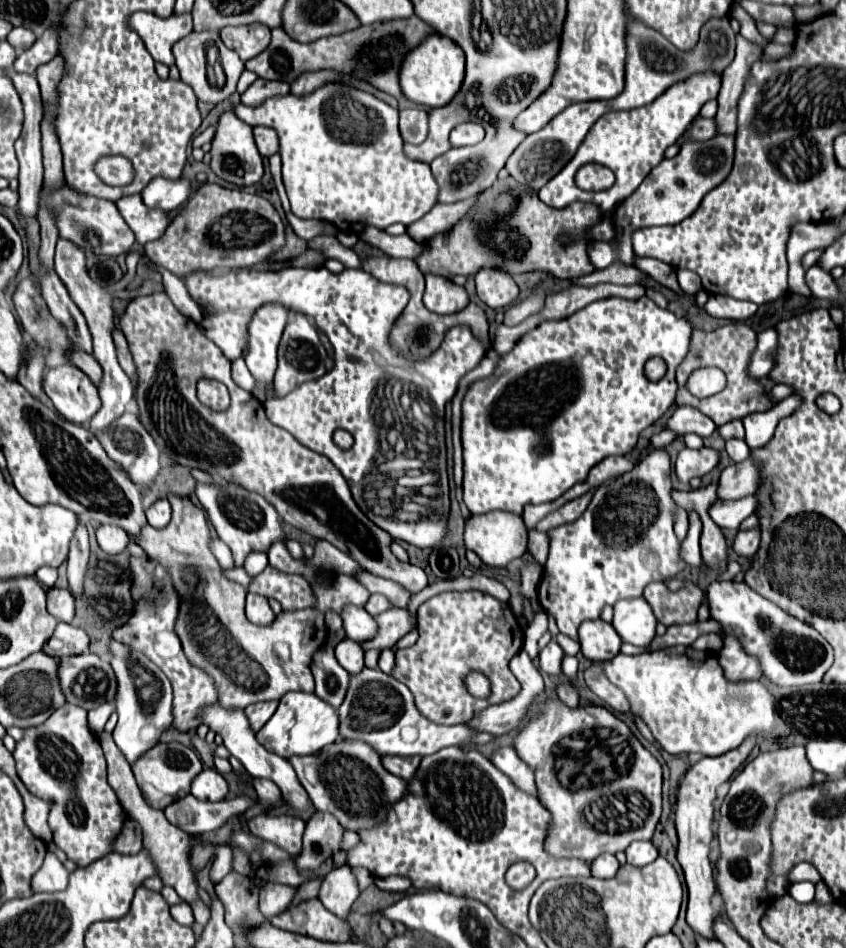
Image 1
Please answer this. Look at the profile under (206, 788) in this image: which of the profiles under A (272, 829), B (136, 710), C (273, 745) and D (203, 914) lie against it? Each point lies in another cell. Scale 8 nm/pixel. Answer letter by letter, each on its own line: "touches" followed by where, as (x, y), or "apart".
A: apart
B: apart
C: apart
D: apart

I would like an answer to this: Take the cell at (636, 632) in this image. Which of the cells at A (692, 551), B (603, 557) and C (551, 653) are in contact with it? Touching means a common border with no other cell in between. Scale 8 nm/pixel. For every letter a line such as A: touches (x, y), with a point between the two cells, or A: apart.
A: apart
B: touches (627, 598)
C: apart

